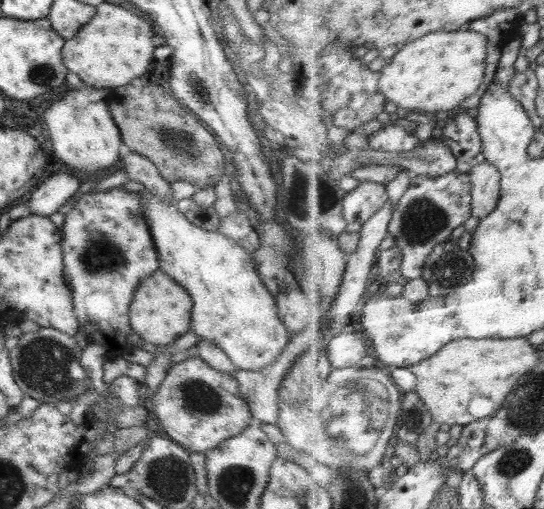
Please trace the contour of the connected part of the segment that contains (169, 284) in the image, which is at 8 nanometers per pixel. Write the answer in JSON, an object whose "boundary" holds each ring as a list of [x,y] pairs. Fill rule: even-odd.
{"boundary":[[[158,270],[147,276],[135,289],[133,302],[129,306],[129,323],[131,329],[141,340],[151,342],[158,347],[170,344],[191,330],[191,310],[193,302],[188,291],[174,279]]]}

